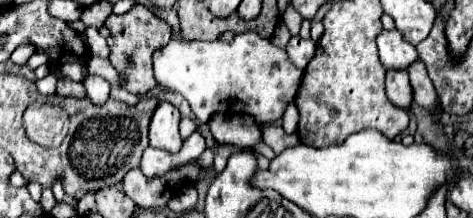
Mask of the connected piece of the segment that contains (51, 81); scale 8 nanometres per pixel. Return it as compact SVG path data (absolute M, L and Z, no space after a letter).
M48 73L44 79L38 79L36 81L36 87L38 87L38 91L42 93L42 95L46 95L46 97L50 97L50 95L54 95L56 93L56 83L58 83L58 75L56 73Z

